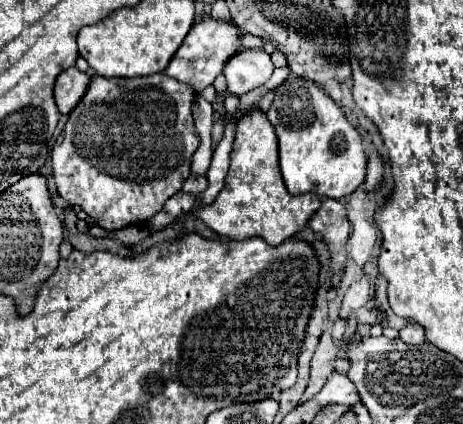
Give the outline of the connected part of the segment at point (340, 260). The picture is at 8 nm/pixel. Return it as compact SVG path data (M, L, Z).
M323 199L321 207L309 219L309 227L329 243L331 263L333 263L333 279L331 281L333 281L333 285L339 285L341 269L345 267L345 261L347 261L345 243L351 233L347 209L343 207L341 201Z

